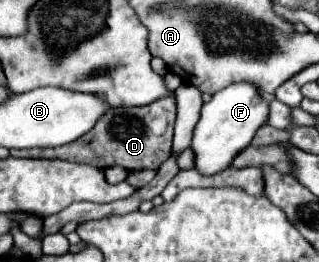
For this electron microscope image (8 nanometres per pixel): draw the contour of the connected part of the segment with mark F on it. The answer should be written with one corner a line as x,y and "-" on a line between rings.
233,83
221,91
217,91
211,101
203,103
201,117
193,129
191,151
195,155
195,169
201,175
215,175
221,169
231,167
231,161
251,145
257,129
267,121
269,105
257,93
255,85
249,83

